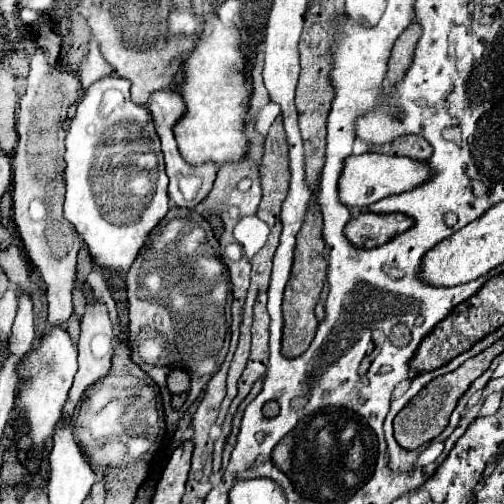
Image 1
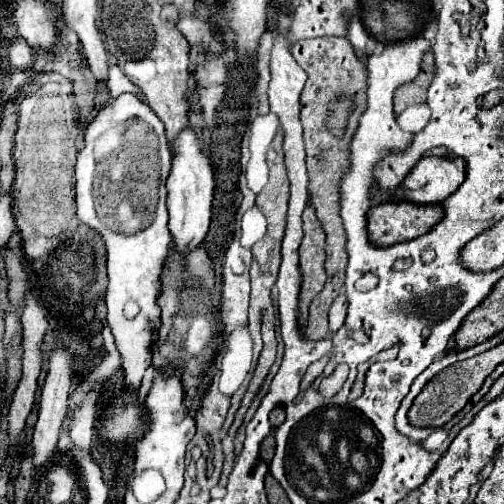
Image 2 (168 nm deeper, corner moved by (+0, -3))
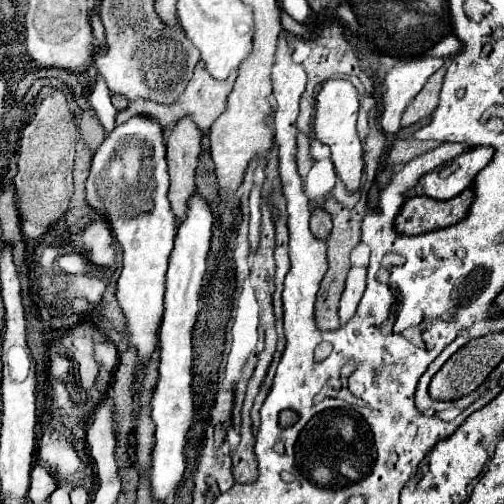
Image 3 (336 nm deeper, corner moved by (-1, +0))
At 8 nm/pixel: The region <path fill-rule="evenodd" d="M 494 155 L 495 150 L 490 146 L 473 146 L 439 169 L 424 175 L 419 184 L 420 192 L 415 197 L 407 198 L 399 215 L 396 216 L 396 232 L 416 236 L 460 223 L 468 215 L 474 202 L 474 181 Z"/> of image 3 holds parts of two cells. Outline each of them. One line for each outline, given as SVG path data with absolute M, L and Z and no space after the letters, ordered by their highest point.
M473 146L459 157L422 177L419 191L437 201L447 201L472 187L480 171L483 171L495 155L490 146Z
M467 187L453 199L437 201L423 193L407 198L395 219L398 234L416 236L460 223L474 202L474 188Z

